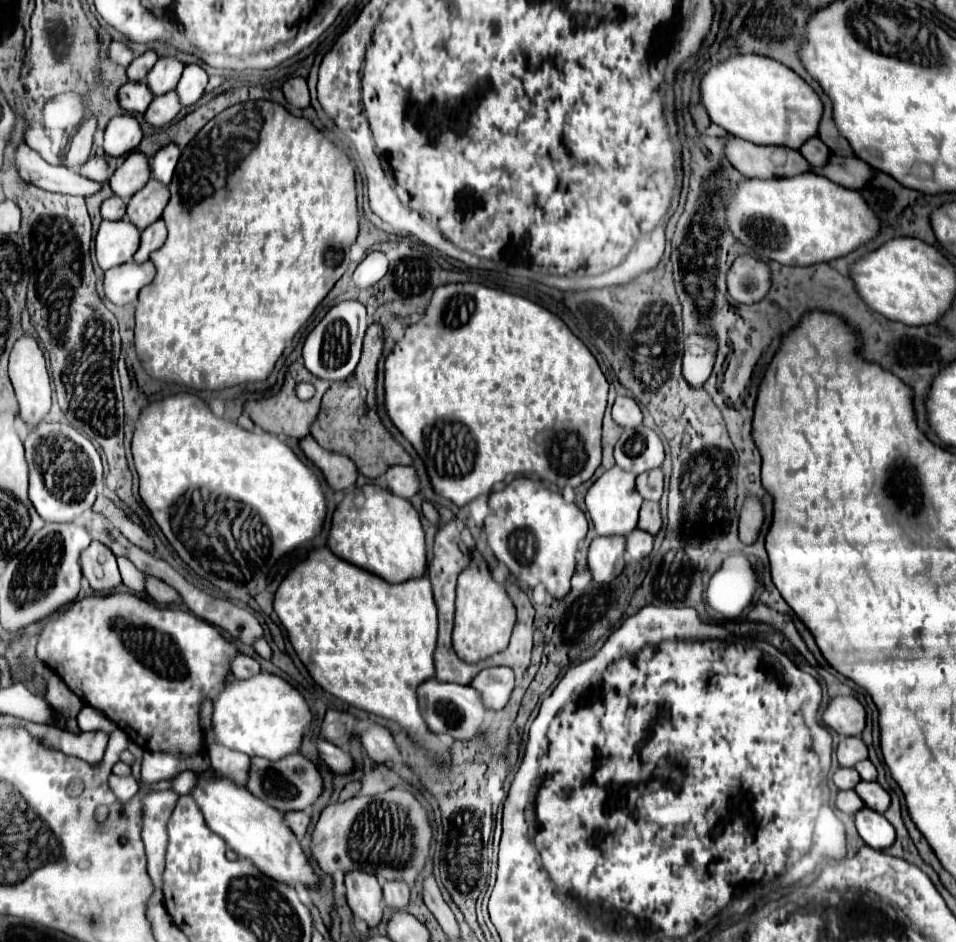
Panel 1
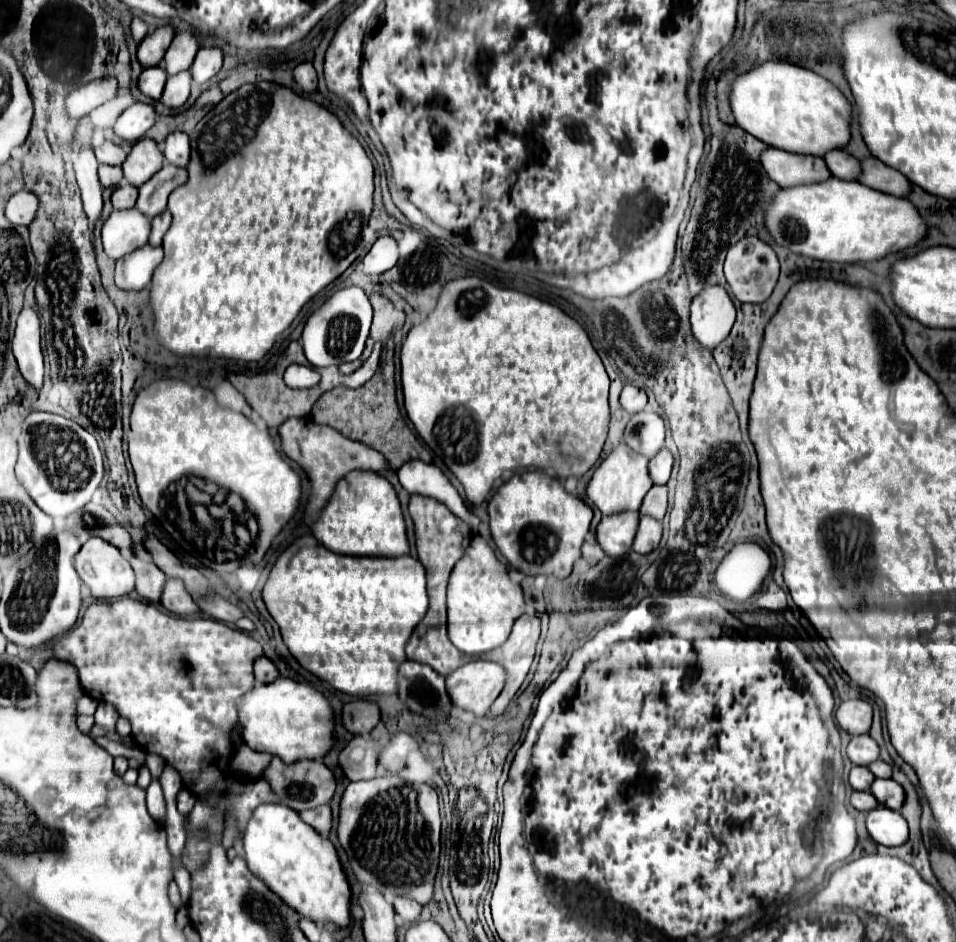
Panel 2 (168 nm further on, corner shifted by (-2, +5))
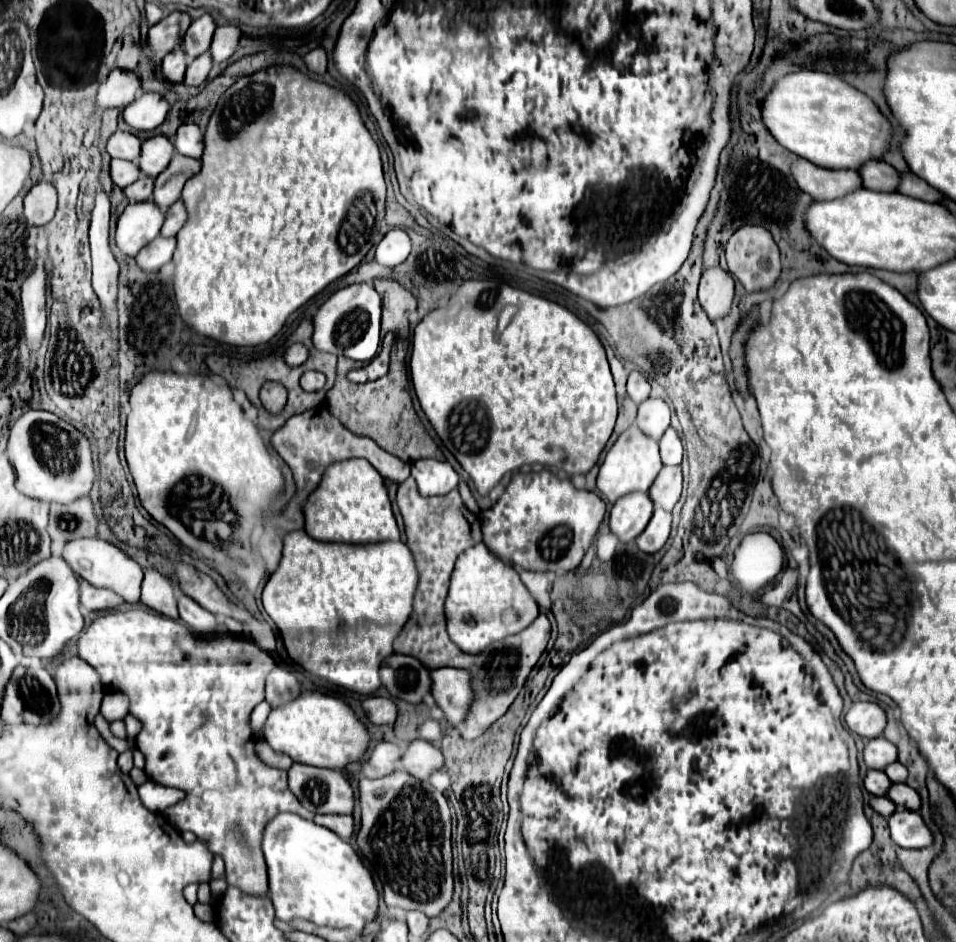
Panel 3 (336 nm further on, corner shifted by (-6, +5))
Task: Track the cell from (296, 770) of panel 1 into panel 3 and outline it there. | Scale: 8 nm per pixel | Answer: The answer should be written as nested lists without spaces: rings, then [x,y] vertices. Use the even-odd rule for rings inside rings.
[[[293,764],[287,770],[287,774],[289,774],[289,790],[309,812],[313,814],[353,812],[353,790],[339,770]]]

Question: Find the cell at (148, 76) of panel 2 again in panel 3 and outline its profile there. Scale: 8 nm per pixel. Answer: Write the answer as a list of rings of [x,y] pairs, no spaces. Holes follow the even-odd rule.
[[[173,50],[171,54],[167,54],[161,62],[161,76],[165,82],[171,84],[179,84],[183,82],[183,74],[185,74],[185,54],[181,50]]]

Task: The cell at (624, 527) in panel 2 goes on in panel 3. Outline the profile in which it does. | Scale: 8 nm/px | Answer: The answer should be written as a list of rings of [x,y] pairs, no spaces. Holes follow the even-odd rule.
[[[627,494],[613,504],[609,512],[609,528],[621,542],[635,542],[651,520],[653,504],[647,494]]]

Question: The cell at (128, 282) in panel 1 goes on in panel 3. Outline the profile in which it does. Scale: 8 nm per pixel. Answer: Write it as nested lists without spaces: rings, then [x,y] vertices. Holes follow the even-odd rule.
[[[155,238],[155,242],[149,242],[137,256],[135,262],[141,270],[147,272],[155,272],[159,270],[163,264],[167,264],[171,260],[175,252],[175,238]]]

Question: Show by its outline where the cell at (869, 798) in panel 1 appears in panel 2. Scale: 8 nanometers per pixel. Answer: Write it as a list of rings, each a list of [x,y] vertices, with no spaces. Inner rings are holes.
[[[877,778],[871,784],[869,792],[879,800],[881,806],[887,806],[891,810],[901,810],[903,802],[905,802],[905,790],[895,780],[881,780],[881,778]]]

